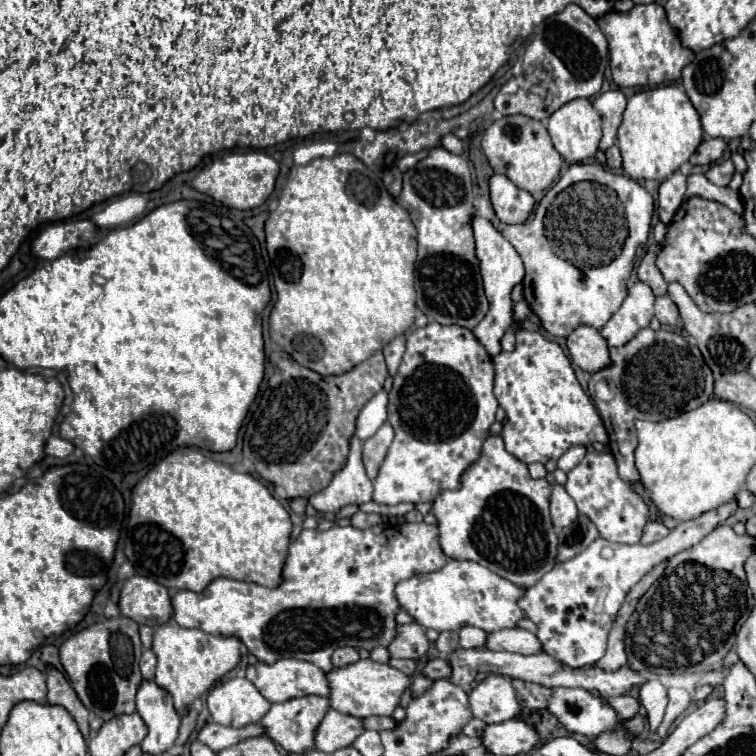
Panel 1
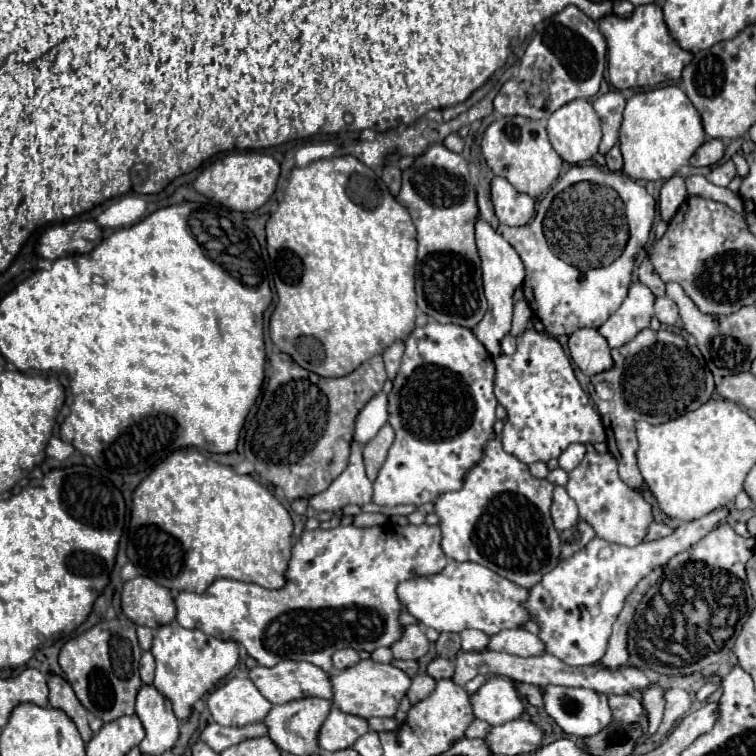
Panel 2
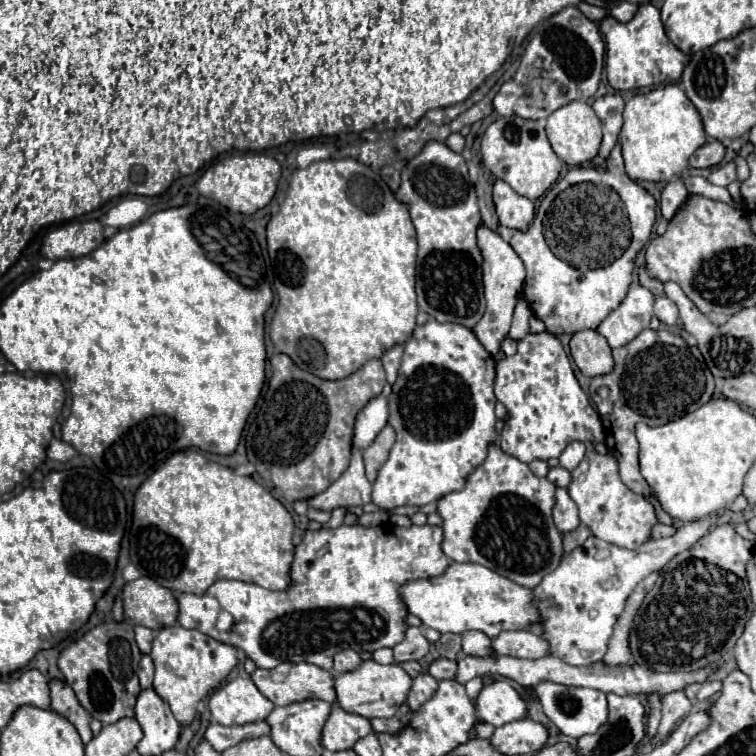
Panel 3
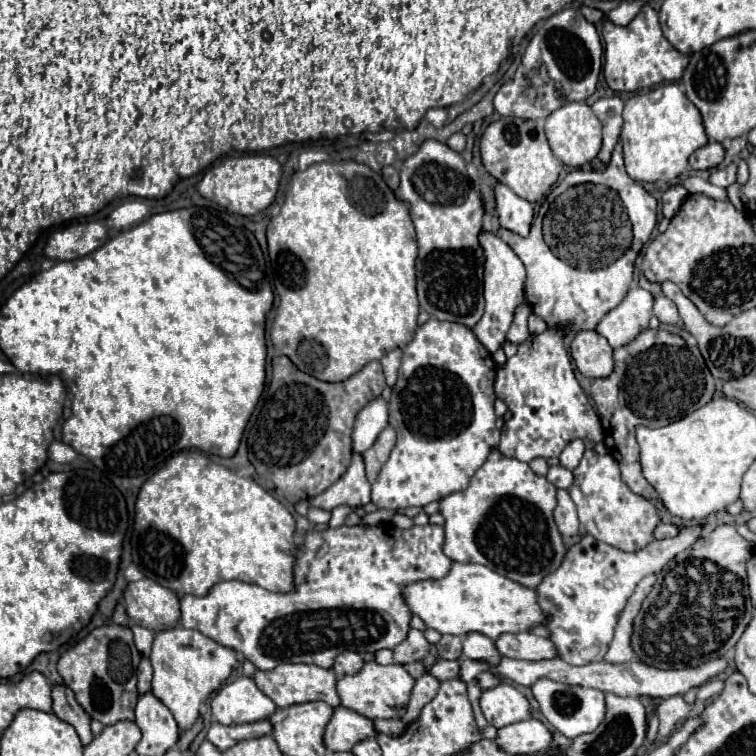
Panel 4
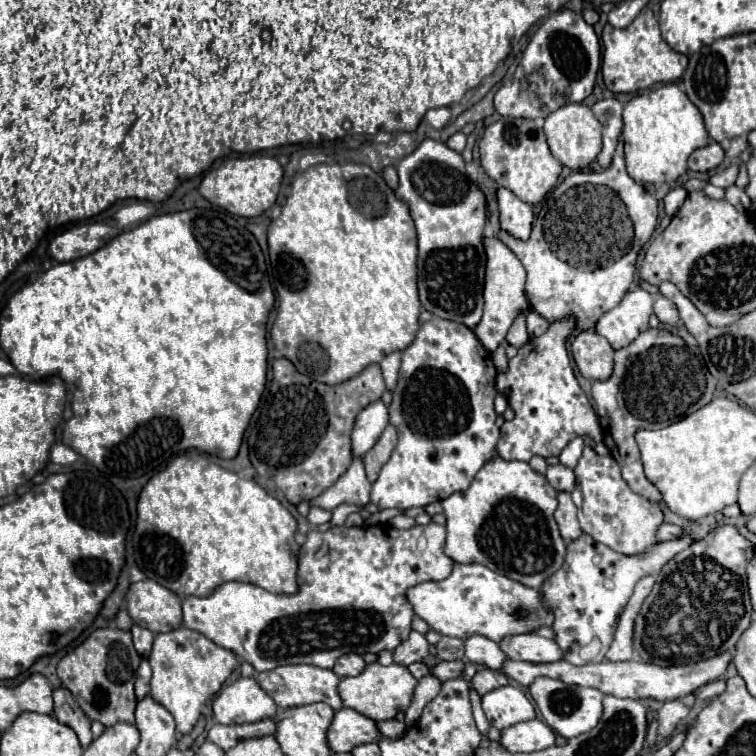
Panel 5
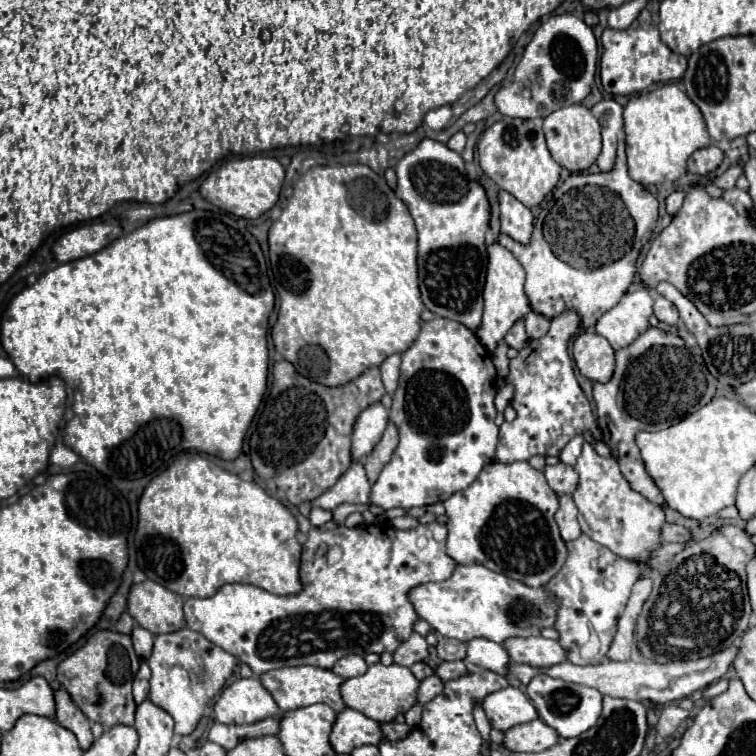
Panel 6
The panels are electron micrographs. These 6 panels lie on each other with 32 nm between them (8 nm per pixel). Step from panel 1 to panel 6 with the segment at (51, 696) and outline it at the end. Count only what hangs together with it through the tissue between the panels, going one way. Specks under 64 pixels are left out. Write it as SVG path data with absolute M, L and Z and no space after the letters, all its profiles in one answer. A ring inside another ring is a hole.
M66 690L54 692L54 700L56 700L56 720L58 720L58 724L72 730L76 734L78 742L80 742L80 748L88 750L90 744L94 742L92 732L90 732L90 720L80 712L80 708L74 704L72 696Z

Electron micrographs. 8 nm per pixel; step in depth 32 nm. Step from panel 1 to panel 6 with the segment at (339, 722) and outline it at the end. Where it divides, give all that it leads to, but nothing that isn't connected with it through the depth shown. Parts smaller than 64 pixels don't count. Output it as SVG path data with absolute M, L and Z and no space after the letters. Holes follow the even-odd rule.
M344 708L338 712L330 732L330 744L338 754L350 754L352 748L364 744L380 744L384 740L380 724L358 710Z

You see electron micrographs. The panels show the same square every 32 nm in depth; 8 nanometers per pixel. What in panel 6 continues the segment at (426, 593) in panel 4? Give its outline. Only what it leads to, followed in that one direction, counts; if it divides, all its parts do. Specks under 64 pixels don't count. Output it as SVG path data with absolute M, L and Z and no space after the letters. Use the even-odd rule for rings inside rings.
M458 564L454 574L444 582L428 582L420 584L410 590L410 602L420 618L424 618L434 632L456 638L460 642L468 642L476 636L488 638L492 642L504 642L508 636L538 636L542 628L552 628L556 620L556 608L558 604L550 602L548 592L544 588L530 588L526 584L520 584L518 580L512 580L504 574L492 572L482 564Z

